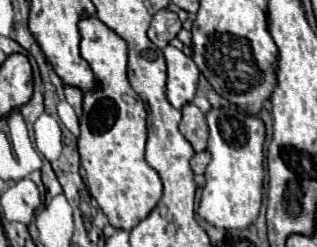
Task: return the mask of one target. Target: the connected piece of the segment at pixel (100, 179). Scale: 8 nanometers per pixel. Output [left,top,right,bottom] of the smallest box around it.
[79,16,163,230]

